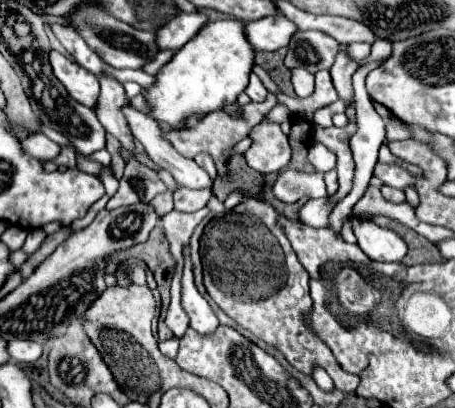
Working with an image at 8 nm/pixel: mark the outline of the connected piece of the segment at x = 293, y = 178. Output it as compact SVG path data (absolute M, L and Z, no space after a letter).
M285 169L279 173L273 195L285 203L295 203L303 197L327 197L323 173L303 173L292 169Z

